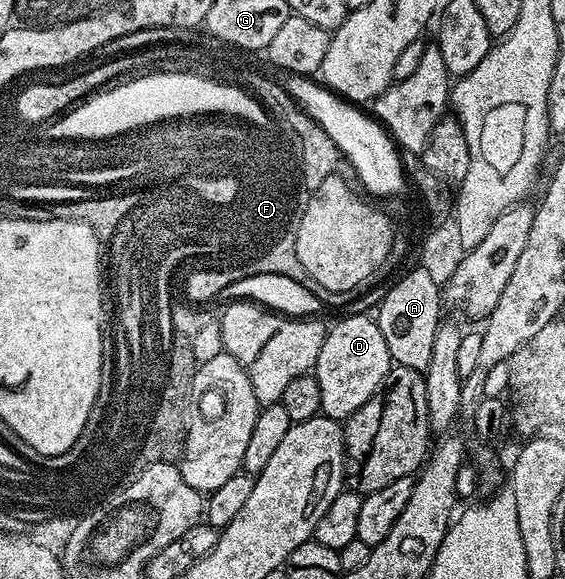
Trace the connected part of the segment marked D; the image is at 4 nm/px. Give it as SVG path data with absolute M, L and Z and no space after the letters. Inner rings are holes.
M356 314L353 317L341 316L339 320L324 334L314 376L318 379L318 392L322 395L320 413L343 423L378 392L388 380L388 372L394 362L386 347L386 339L382 339L382 331L371 316Z

